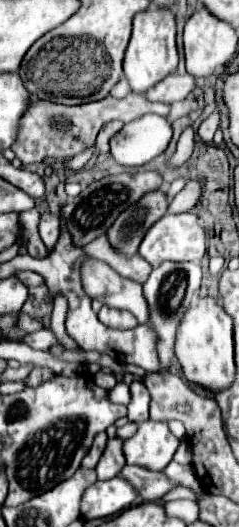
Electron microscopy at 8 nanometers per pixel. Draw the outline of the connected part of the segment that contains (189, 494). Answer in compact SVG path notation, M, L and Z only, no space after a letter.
M182 486L175 488L173 491L170 491L169 493L167 493L167 495L163 496L160 500L162 500L163 502L168 502L171 501L173 498L191 499L194 501L197 500L197 497L193 491Z

